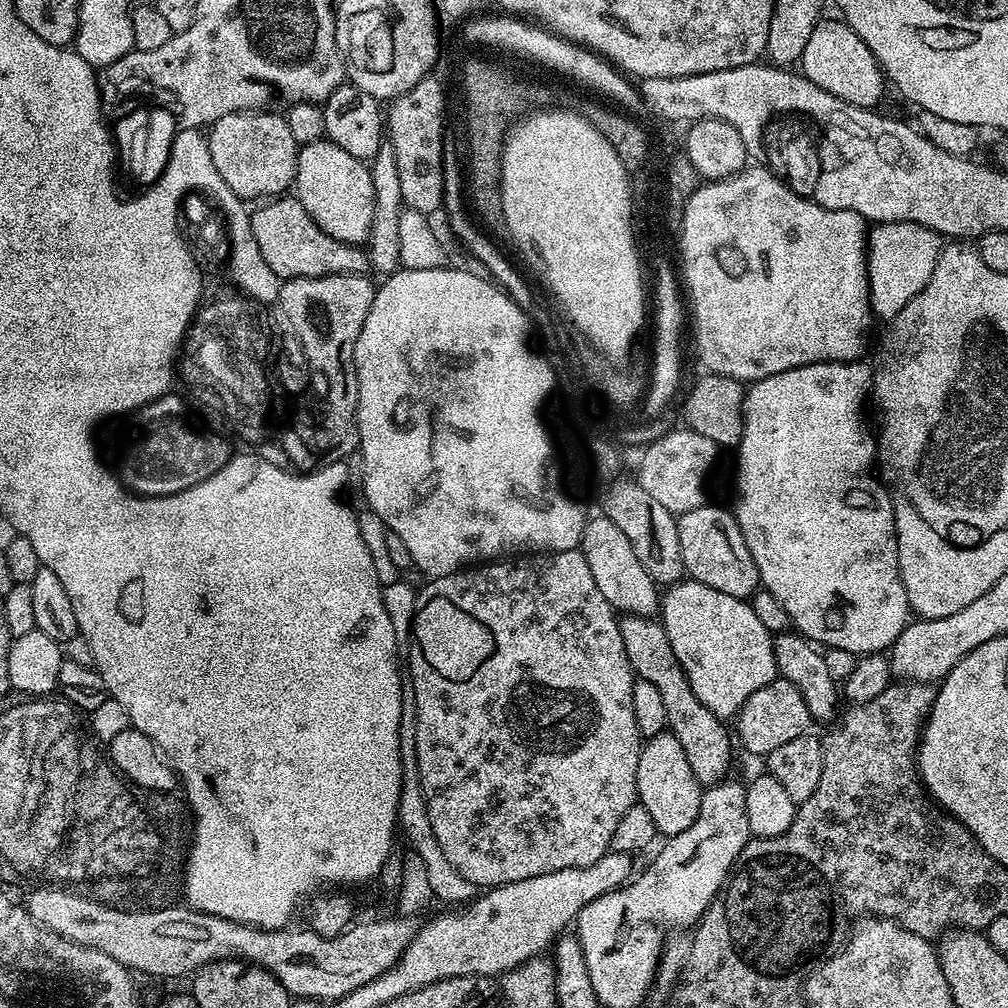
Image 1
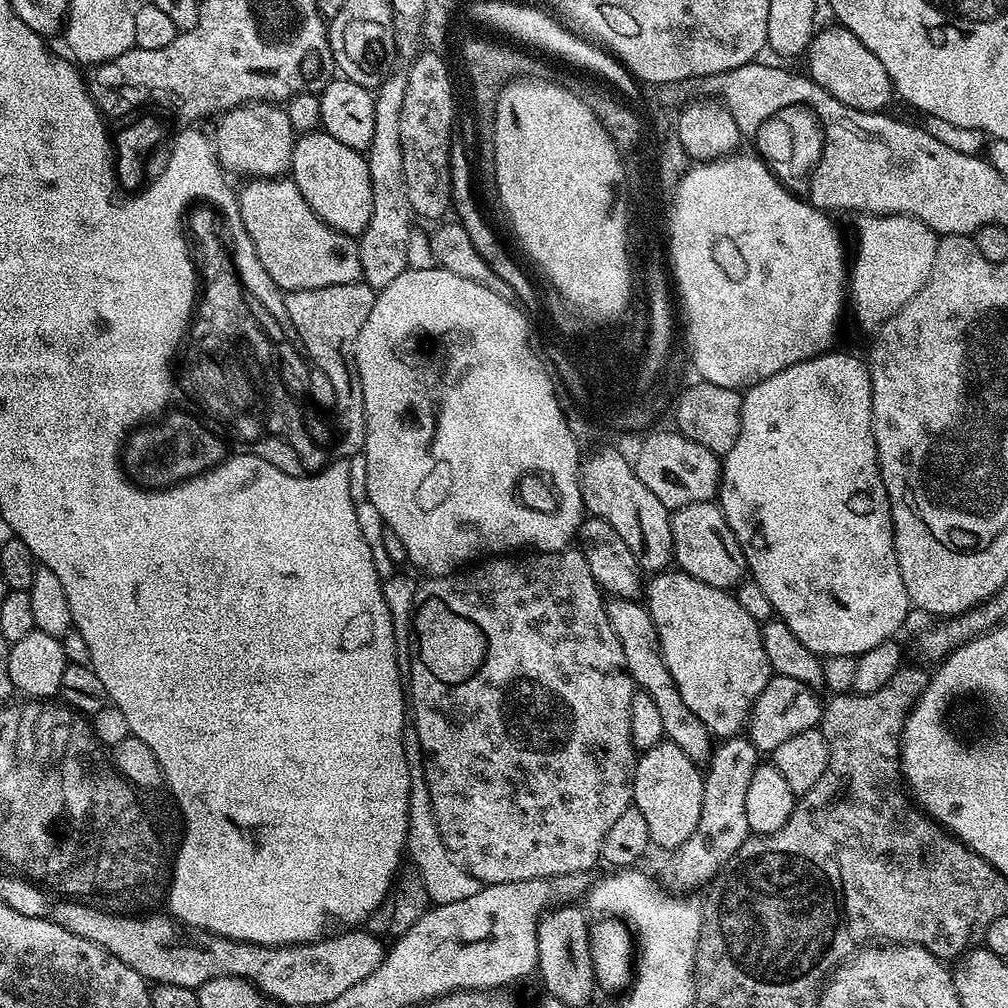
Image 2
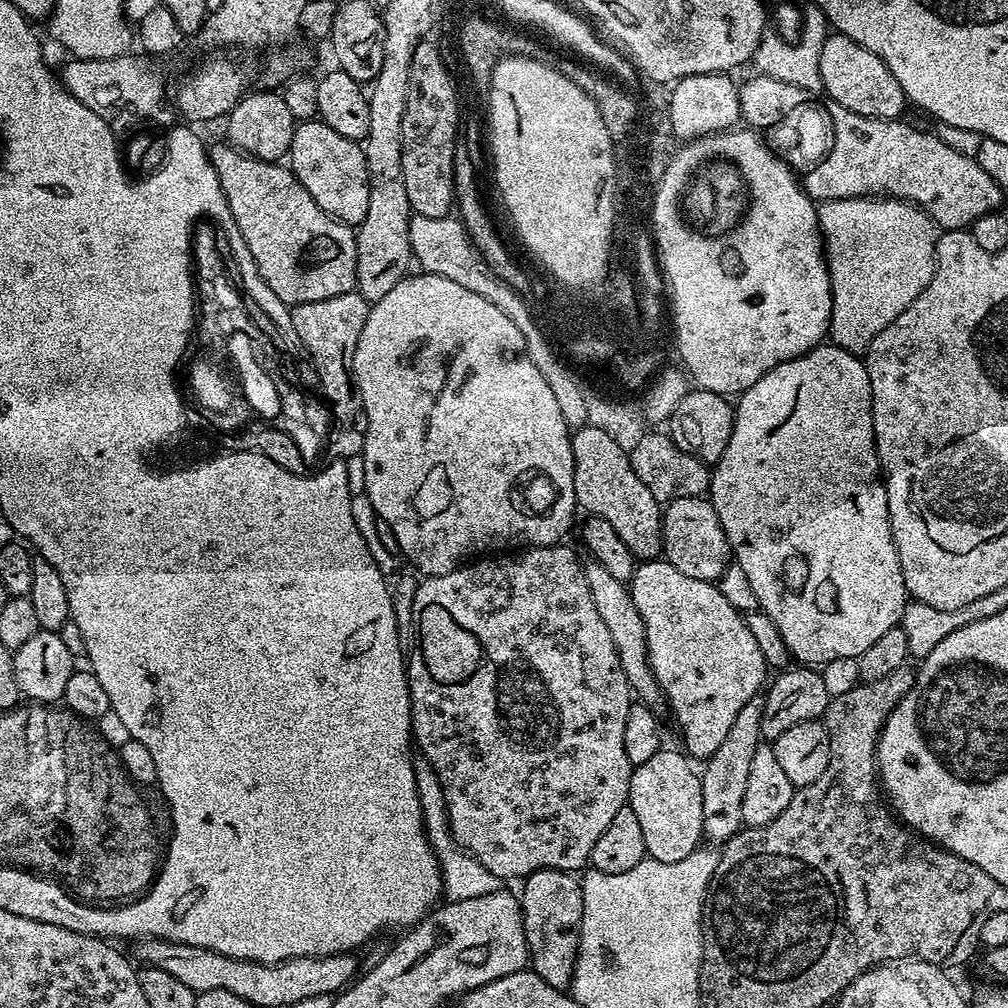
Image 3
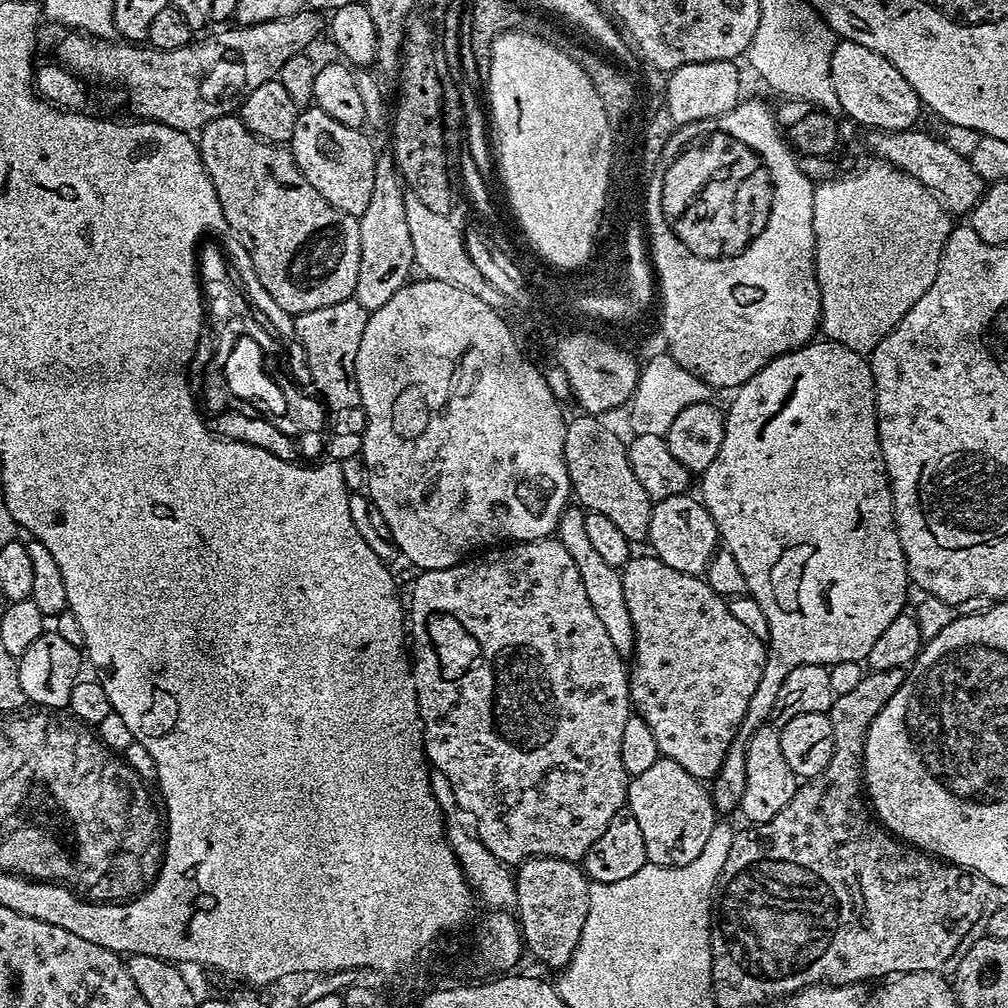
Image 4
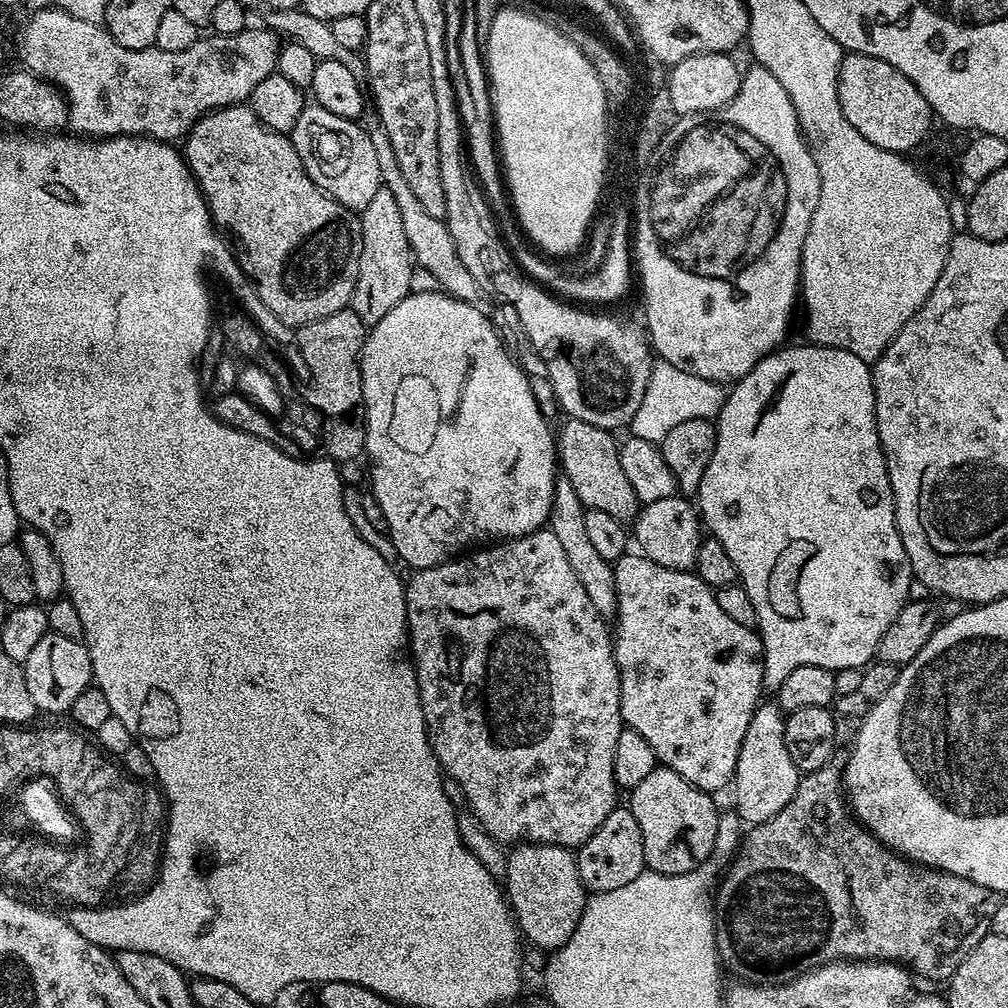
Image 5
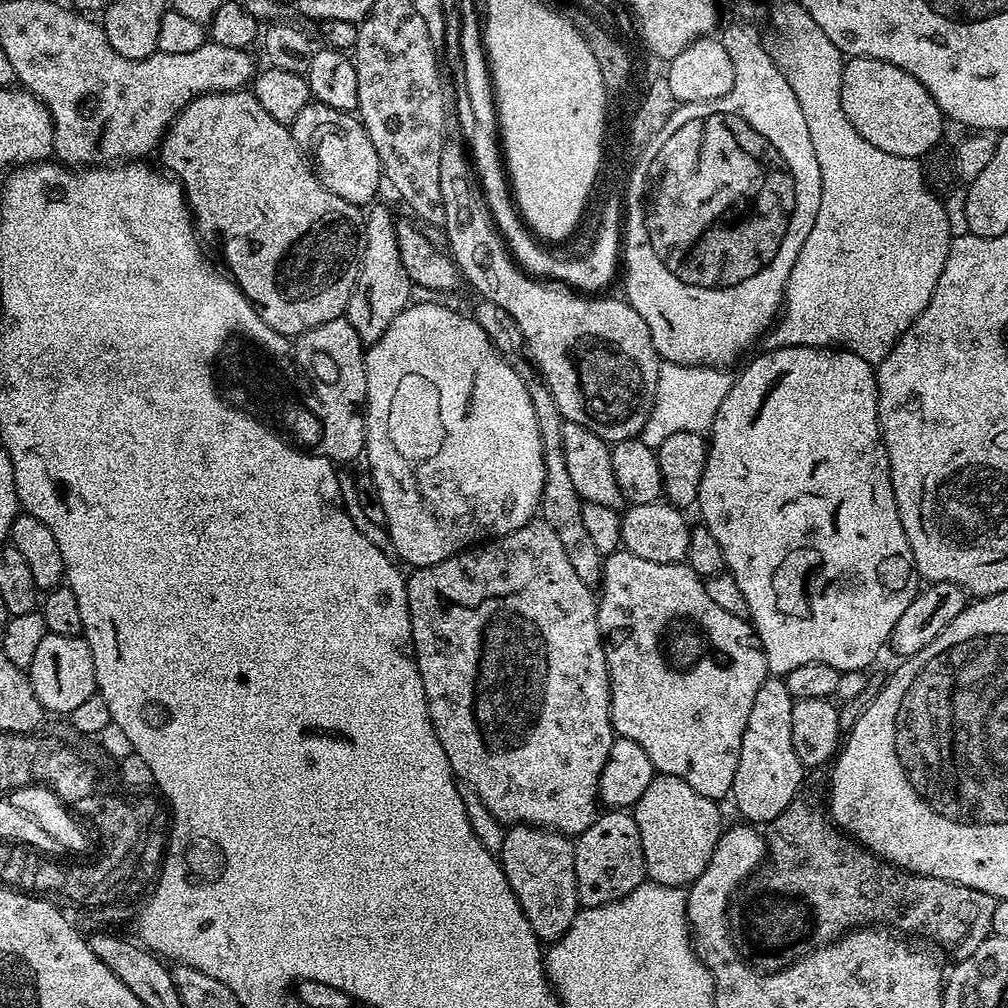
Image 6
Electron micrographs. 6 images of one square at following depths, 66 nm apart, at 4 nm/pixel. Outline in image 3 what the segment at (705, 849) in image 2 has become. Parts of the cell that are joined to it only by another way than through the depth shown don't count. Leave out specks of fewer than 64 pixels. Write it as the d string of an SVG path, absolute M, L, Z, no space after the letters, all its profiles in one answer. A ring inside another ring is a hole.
M764 696L750 698L738 718L734 718L734 726L726 734L722 746L714 755L707 757L705 768L702 768L700 785L702 786L702 810L704 811L704 835L709 841L728 841L735 832L745 827L742 818L742 797L746 794L746 781L750 775L750 765L754 759L754 750L762 743L760 723L764 709Z

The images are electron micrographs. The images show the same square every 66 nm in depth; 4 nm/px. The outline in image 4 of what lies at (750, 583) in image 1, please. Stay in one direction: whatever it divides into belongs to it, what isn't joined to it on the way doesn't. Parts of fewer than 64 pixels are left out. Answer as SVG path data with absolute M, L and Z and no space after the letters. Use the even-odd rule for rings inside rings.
M695 495L671 496L653 503L646 544L647 547L652 547L649 548L651 555L666 562L670 570L682 570L682 574L700 576L708 569L710 558L718 550L720 543L714 518L710 518L706 506Z

